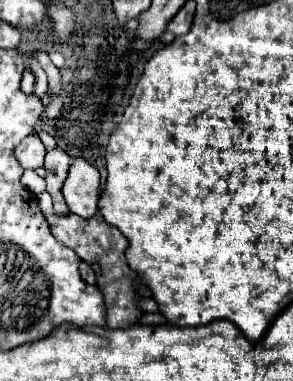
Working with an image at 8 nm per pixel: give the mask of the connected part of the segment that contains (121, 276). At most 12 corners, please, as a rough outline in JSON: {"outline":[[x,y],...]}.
{"outline":[[37,196],[51,233],[97,275],[107,327],[137,325],[141,311],[125,259],[127,237],[101,215],[57,215]]}

